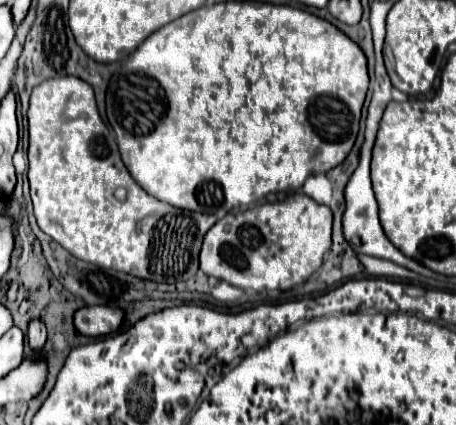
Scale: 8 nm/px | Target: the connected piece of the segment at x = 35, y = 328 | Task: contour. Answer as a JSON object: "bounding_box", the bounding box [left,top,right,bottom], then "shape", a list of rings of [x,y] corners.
{"bounding_box":[28,320,46,350],"shape":[[[32,320],[32,324],[28,324],[28,342],[32,350],[42,350],[46,342],[46,326],[42,320]]]}

